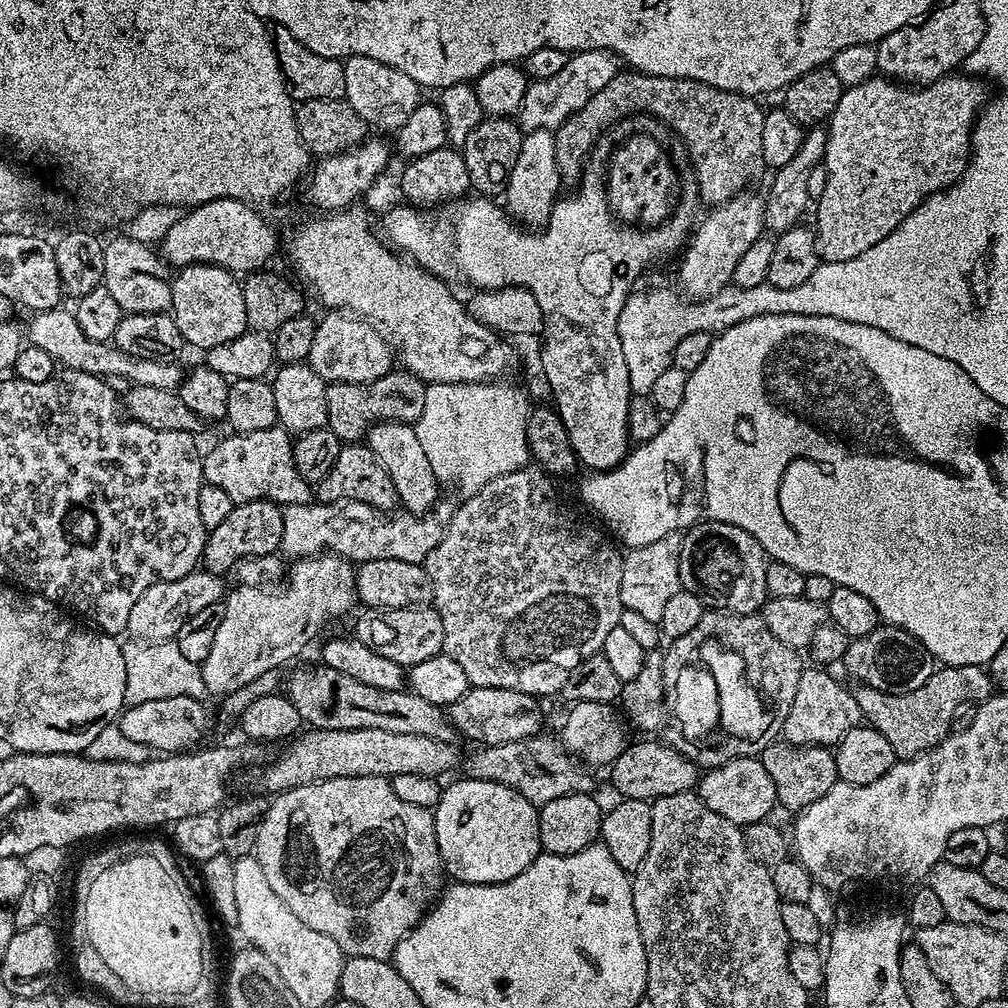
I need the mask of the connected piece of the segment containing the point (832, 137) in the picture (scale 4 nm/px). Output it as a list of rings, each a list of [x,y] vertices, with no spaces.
[[[949,74],[943,76],[941,80],[935,80],[932,84],[923,86],[905,86],[892,78],[873,78],[853,88],[845,88],[838,106],[826,121],[828,141],[823,163],[826,170],[826,190],[822,190],[820,198],[814,204],[814,212],[816,208],[816,224],[814,223],[816,246],[823,263],[850,262],[850,258],[858,258],[858,254],[866,254],[866,250],[870,250],[870,246],[878,246],[878,242],[882,242],[882,238],[886,238],[886,234],[894,231],[926,197],[931,196],[933,192],[944,191],[956,183],[961,174],[968,169],[968,157],[972,150],[972,125],[976,122],[978,109],[982,104],[982,99],[980,100],[981,81],[968,74],[956,75],[960,74]]]

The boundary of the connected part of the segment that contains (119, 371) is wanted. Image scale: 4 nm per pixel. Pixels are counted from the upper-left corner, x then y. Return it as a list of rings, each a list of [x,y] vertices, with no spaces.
[[[65,307],[52,308],[50,311],[37,313],[28,328],[26,328],[27,341],[36,346],[40,346],[42,350],[46,350],[53,358],[57,360],[64,368],[77,369],[80,372],[92,373],[101,378],[113,378],[112,376],[127,376],[128,382],[132,384],[155,386],[158,389],[170,389],[177,391],[181,382],[185,378],[185,371],[179,363],[163,363],[161,360],[134,358],[128,355],[113,343],[107,341],[96,341],[86,338],[86,334],[82,333],[82,328],[77,322],[75,313]]]

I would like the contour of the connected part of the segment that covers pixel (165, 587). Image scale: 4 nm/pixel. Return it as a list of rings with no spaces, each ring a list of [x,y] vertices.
[[[197,570],[177,580],[159,580],[144,591],[138,602],[134,602],[127,635],[133,641],[150,644],[175,641],[178,630],[182,630],[184,623],[198,614],[198,610],[206,610],[206,606],[214,606],[225,599],[224,580],[223,575],[207,570]]]

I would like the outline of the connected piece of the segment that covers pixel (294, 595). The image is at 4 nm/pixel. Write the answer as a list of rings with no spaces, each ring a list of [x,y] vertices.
[[[321,554],[310,556],[306,560],[296,560],[293,563],[292,573],[287,573],[286,584],[288,588],[279,590],[268,588],[245,588],[236,586],[227,593],[222,626],[218,626],[218,634],[214,634],[214,646],[210,646],[210,654],[206,654],[204,663],[200,665],[202,678],[213,697],[223,698],[229,692],[246,686],[246,682],[254,682],[258,674],[266,674],[283,669],[287,660],[292,660],[308,644],[308,631],[312,624],[319,620],[332,620],[343,612],[348,612],[352,604],[357,603],[356,598],[356,573],[353,565],[343,556]]]

